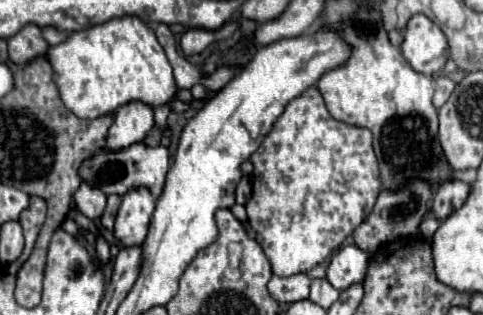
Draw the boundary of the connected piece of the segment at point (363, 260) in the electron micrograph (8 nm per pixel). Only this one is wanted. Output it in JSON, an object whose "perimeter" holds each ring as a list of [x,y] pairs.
{"perimeter":[[[343,246],[337,250],[327,268],[327,280],[337,288],[345,290],[355,282],[365,278],[365,270],[369,264],[369,254],[359,250],[357,246]]]}

